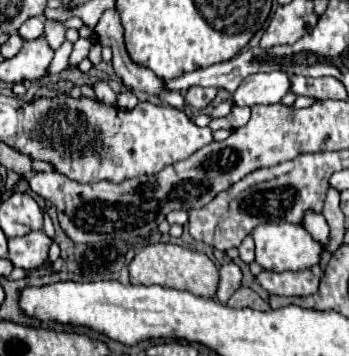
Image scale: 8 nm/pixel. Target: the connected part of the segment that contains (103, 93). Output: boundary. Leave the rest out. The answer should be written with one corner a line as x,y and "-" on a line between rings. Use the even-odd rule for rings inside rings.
101,81
101,83
95,83
93,85
93,89
95,89
95,93
97,93
97,99
99,101
103,101
103,103
111,103
111,105
117,105
117,99
113,99
113,97
117,97
115,93
113,93
113,89
109,87
109,83
105,83
105,81

